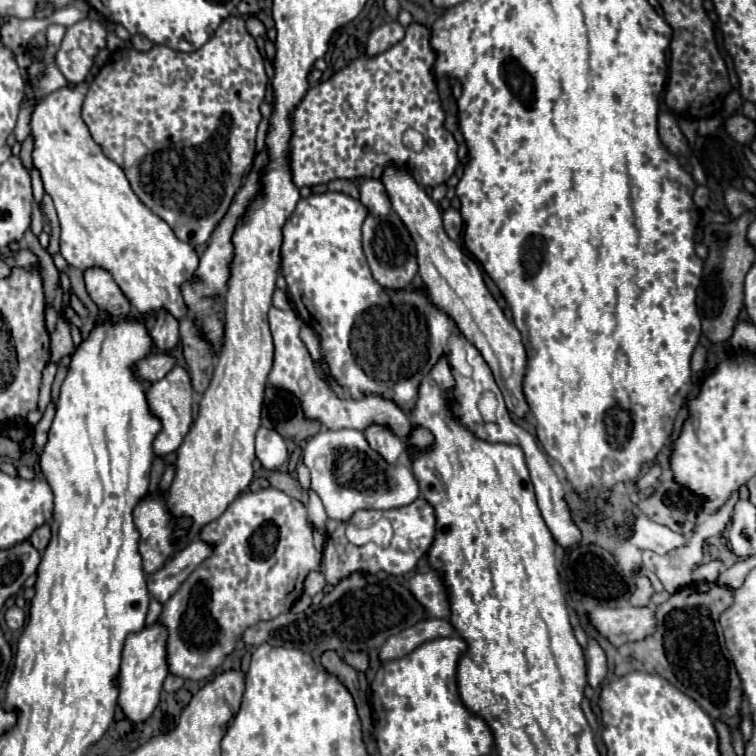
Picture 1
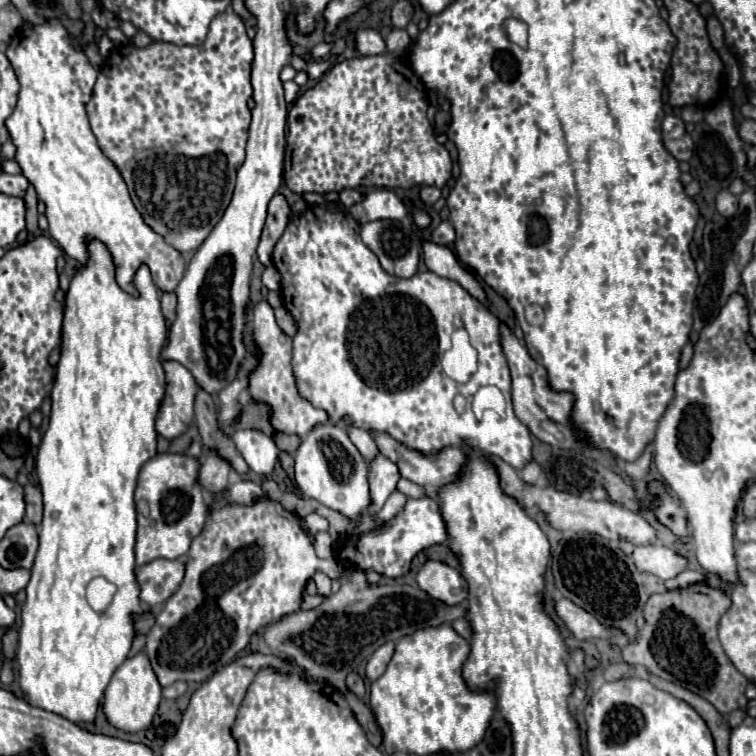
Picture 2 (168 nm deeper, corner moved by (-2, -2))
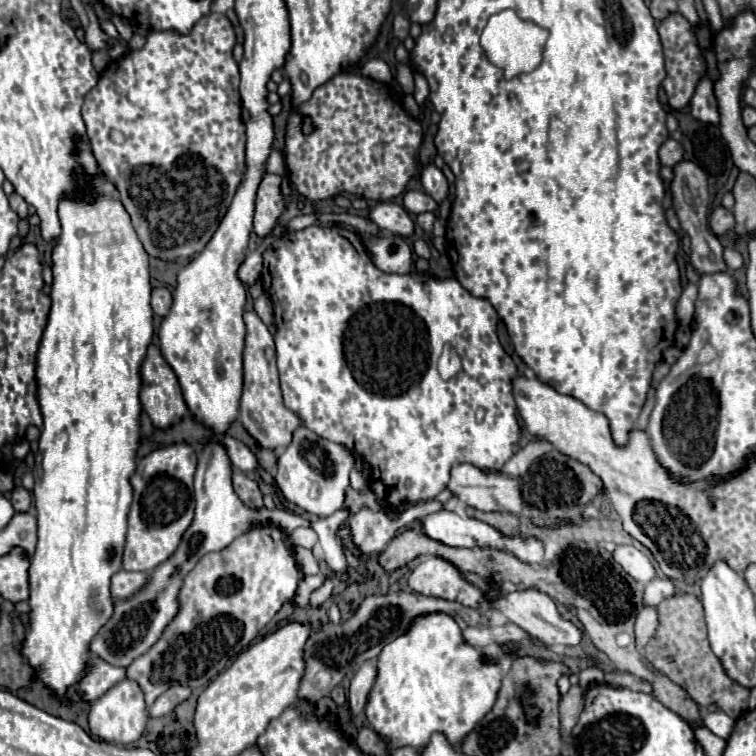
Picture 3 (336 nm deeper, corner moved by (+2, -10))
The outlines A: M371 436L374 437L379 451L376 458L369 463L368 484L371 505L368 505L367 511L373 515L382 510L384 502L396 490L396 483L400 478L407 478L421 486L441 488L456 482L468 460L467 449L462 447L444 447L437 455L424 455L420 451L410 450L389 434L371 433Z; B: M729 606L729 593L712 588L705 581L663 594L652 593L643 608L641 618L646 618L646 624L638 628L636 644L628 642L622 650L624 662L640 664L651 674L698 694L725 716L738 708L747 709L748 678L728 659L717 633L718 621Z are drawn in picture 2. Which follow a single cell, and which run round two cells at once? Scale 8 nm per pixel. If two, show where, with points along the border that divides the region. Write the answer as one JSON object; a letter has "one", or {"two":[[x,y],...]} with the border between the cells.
{"A":{"two":[[379,453],[385,455],[395,465],[401,477]]},"B":"one"}

